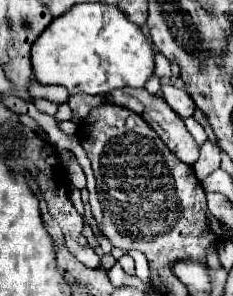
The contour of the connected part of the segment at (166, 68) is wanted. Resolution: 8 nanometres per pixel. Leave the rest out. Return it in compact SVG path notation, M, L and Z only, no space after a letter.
M155 51L154 61L154 73L157 75L157 77L162 78L171 76L171 63L166 57L161 55L159 51Z

